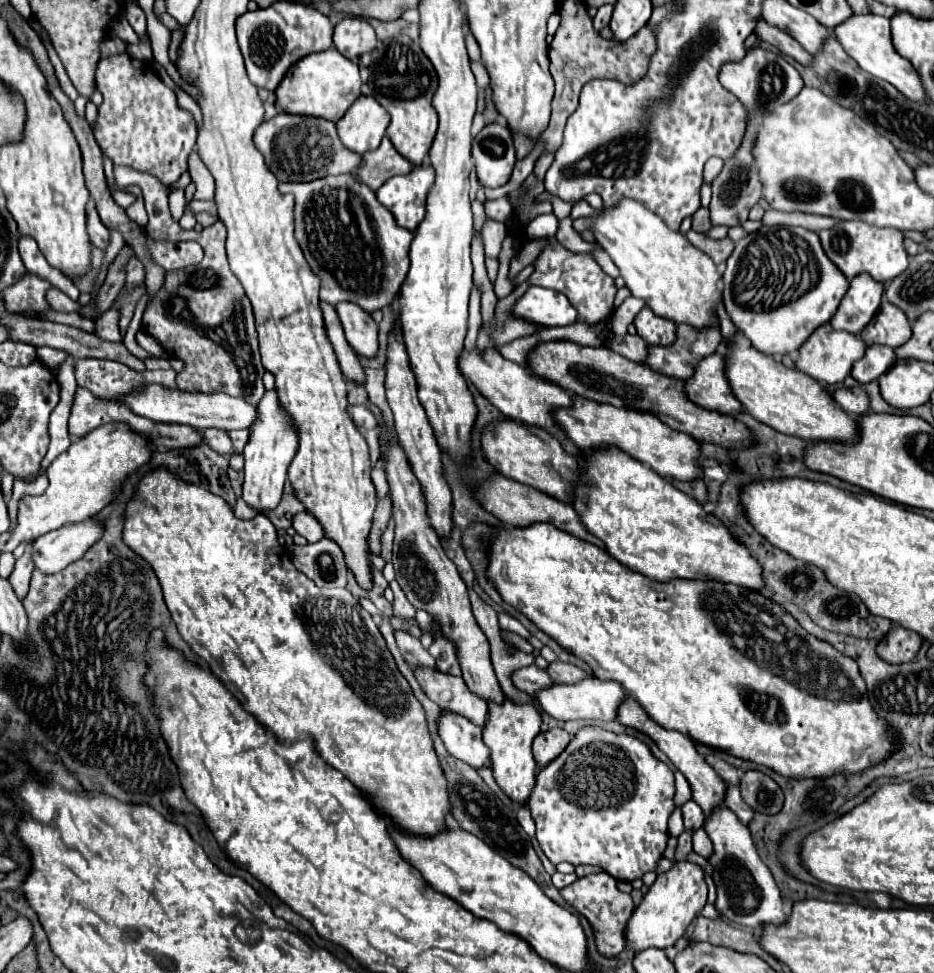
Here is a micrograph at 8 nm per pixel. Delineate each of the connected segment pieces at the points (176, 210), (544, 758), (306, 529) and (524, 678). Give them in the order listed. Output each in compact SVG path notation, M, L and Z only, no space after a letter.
M176 188L174 192L169 195L168 200L172 217L174 217L176 221L179 221L184 214L187 204L184 189Z
M558 727L536 735L532 751L534 751L534 759L536 759L538 767L544 767L546 763L550 763L550 759L558 757L564 751L568 741L570 741L570 735Z
M302 511L293 517L292 527L296 529L298 535L306 537L308 543L320 541L324 537L324 529L322 529L320 523L306 511Z
M528 665L528 667L516 669L516 671L512 673L512 683L514 683L518 689L534 695L536 691L552 685L552 679L546 677L546 671L538 669L536 665Z

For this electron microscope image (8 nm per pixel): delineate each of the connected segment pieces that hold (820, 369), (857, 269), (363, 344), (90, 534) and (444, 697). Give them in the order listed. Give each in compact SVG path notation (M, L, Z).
M830 323L818 327L808 339L806 343L798 349L798 357L796 359L796 369L810 375L812 379L826 383L826 385L836 385L842 383L844 377L850 373L852 365L864 355L866 345L858 335L852 335L848 331L836 331L832 329Z
M840 221L832 229L824 229L818 233L824 253L828 259L846 275L846 279L854 279L860 273L872 275L876 281L884 283L898 277L908 267L908 253L902 245L902 233L892 227L876 227L862 221Z
M340 301L336 305L336 313L342 321L348 343L356 353L364 357L374 357L378 351L378 325L376 321L358 305Z
M98 517L60 527L34 541L34 567L44 575L54 575L80 559L102 535Z
M416 667L414 677L422 691L446 711L454 711L484 727L488 721L488 703L468 691L462 677L446 675L434 667Z

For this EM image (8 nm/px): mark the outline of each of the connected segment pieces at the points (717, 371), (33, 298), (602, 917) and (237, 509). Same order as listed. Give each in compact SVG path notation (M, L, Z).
M720 353L704 357L694 367L694 375L684 381L684 393L688 399L694 399L696 405L710 411L730 415L742 411L742 405L728 387L724 375L724 357Z
M24 273L16 283L6 287L4 301L6 309L24 317L40 317L50 311L50 303L46 301L46 293L52 285L32 273Z
M598 873L598 875L586 875L582 879L576 879L572 885L560 889L562 897L566 899L566 903L570 907L574 907L580 915L584 915L592 929L594 929L594 939L596 939L596 947L598 953L604 957L616 957L624 951L626 941L624 941L624 929L626 923L634 911L634 903L632 897L622 893L616 887L616 879L610 877L608 873Z
M238 499L236 505L234 505L234 513L240 517L240 519L254 519L258 515L258 511L254 507L250 507L244 499Z

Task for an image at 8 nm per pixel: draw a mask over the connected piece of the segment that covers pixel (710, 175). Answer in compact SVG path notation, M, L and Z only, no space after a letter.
M712 157L712 159L708 159L708 163L706 163L706 167L704 167L704 181L708 183L708 185L712 185L712 181L720 175L720 171L722 171L722 159L718 159L718 157Z

